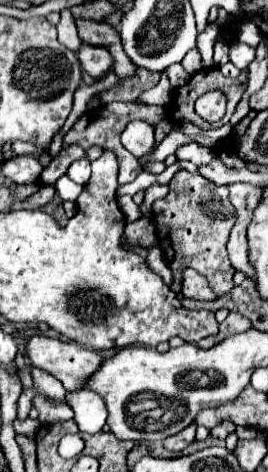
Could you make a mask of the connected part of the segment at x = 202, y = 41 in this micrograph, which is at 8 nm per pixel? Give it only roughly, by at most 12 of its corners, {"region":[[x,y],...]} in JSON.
{"region":[[207,24],[197,38],[203,68],[213,66],[219,26]]}

